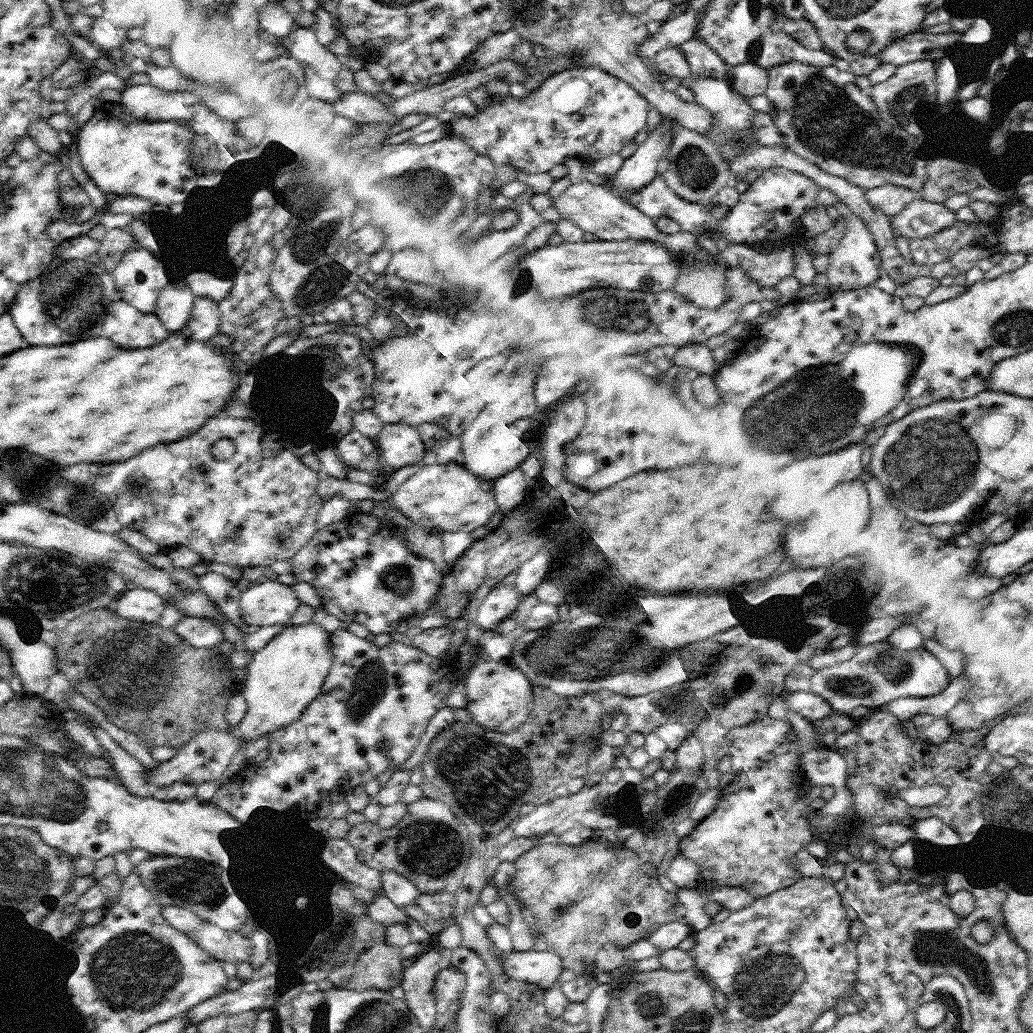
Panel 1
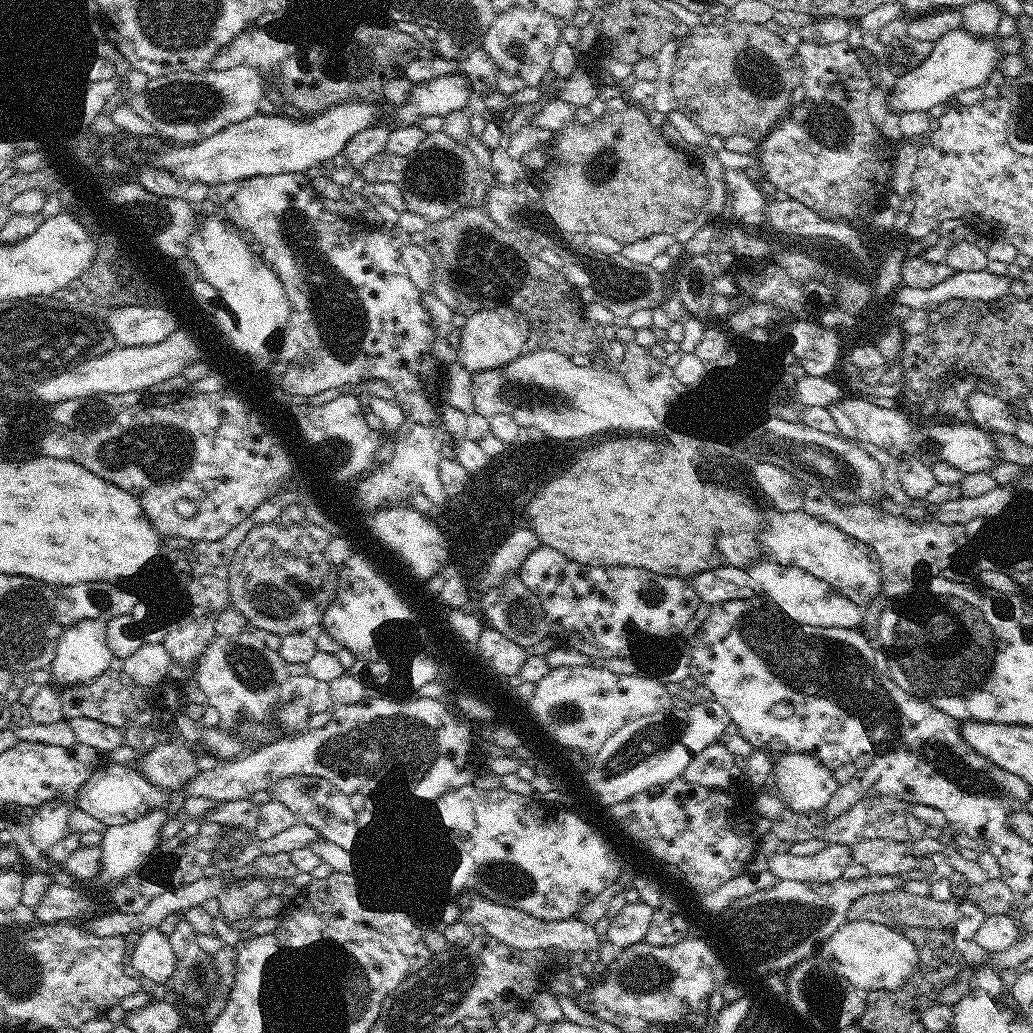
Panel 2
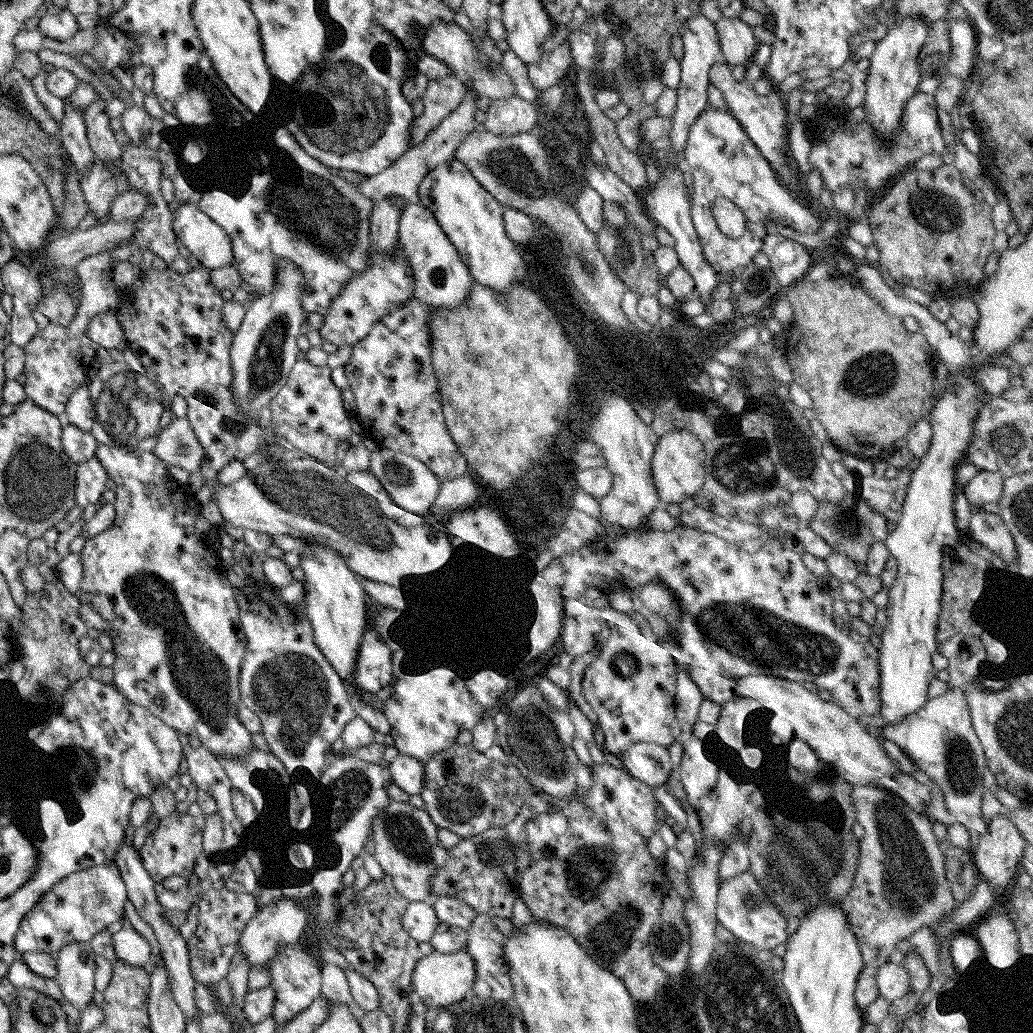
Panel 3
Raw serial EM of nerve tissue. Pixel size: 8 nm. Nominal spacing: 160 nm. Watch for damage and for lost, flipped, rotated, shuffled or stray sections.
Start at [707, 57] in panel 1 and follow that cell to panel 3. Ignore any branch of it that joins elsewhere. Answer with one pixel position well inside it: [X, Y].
[81, 444]

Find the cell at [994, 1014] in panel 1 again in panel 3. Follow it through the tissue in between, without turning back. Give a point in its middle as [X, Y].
[816, 10]

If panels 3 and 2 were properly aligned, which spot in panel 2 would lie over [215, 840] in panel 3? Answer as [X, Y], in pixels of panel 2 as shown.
[251, 844]

